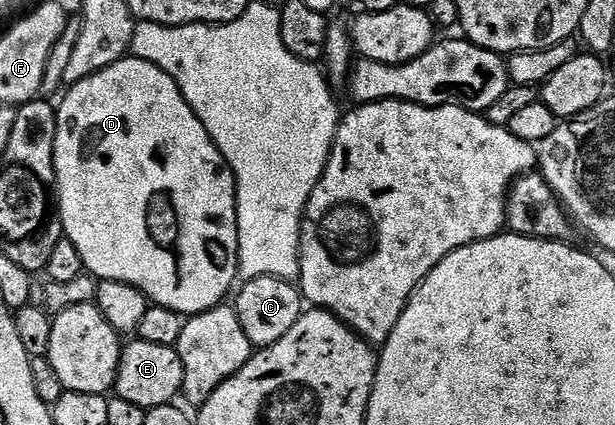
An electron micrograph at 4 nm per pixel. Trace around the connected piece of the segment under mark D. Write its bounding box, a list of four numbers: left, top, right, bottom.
[54,56,239,316]

